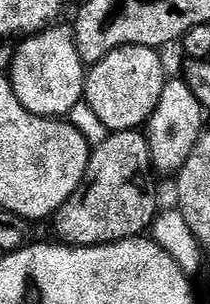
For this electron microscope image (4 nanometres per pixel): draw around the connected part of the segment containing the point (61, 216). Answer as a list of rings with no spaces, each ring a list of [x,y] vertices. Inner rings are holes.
[[[143,130],[109,133],[101,143],[95,144],[89,157],[89,167],[77,191],[56,212],[55,238],[69,247],[101,247],[143,236],[155,223],[158,214],[156,178],[158,175],[152,166],[148,136]]]

